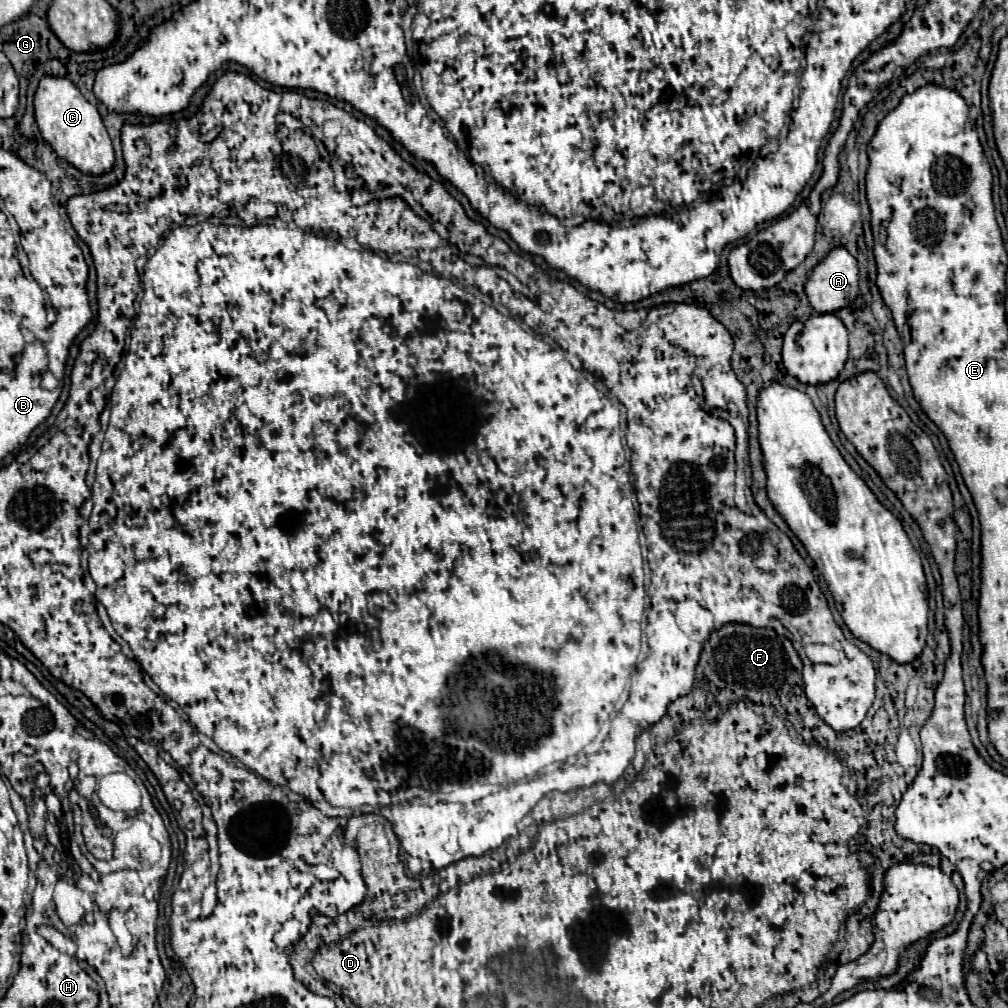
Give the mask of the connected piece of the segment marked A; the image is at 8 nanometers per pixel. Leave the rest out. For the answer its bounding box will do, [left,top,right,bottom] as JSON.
[805,248,859,314]

